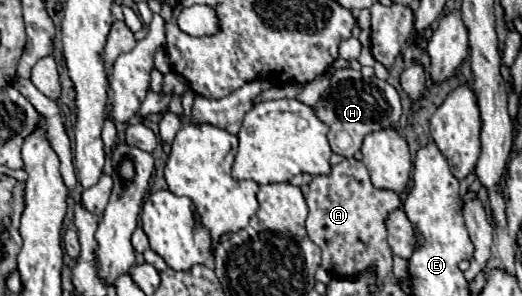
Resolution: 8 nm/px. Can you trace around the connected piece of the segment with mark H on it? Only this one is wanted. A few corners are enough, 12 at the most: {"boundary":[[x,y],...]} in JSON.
{"boundary":[[334,69],[314,105],[334,153],[354,157],[368,133],[400,129],[398,91]]}

